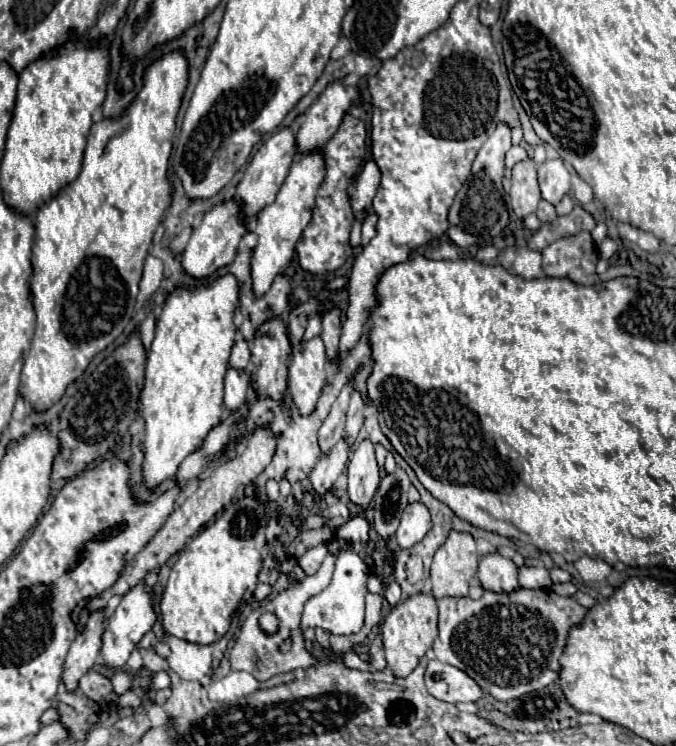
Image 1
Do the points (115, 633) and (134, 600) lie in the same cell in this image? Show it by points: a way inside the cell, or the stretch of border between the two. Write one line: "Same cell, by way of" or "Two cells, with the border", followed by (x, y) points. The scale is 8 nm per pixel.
Same cell, by way of (126, 625)

